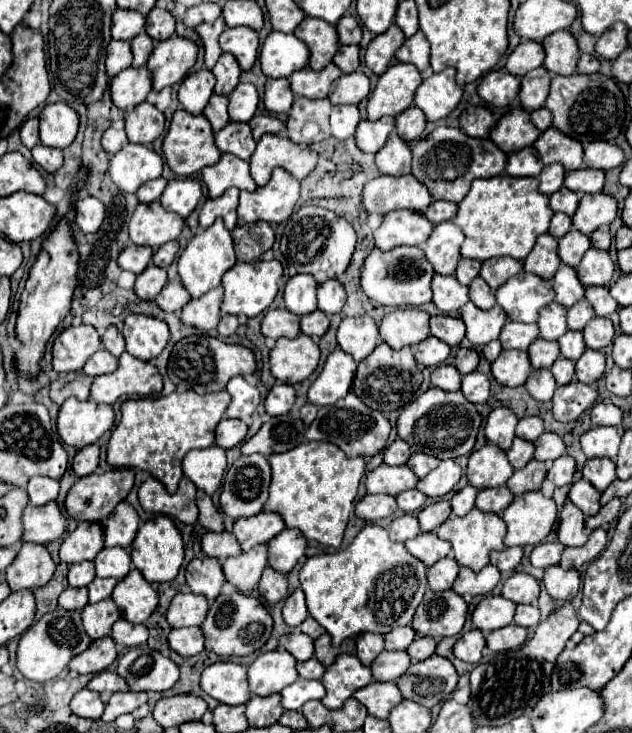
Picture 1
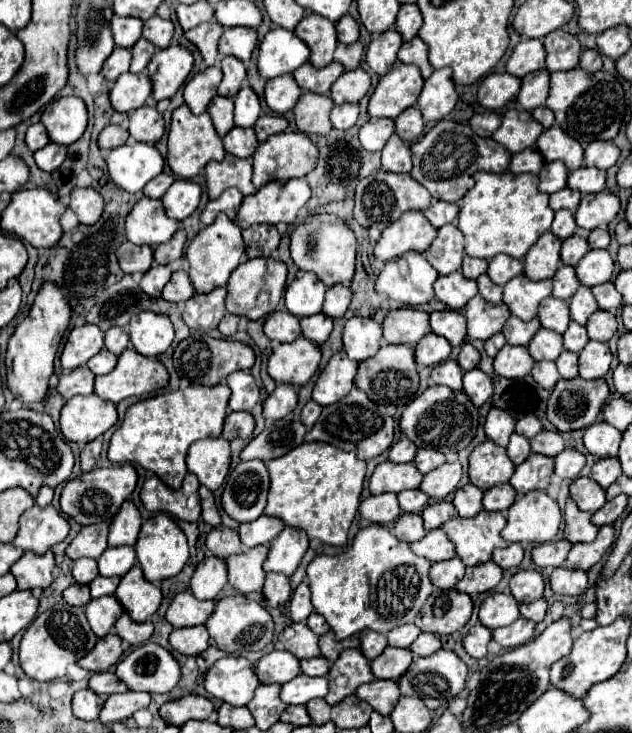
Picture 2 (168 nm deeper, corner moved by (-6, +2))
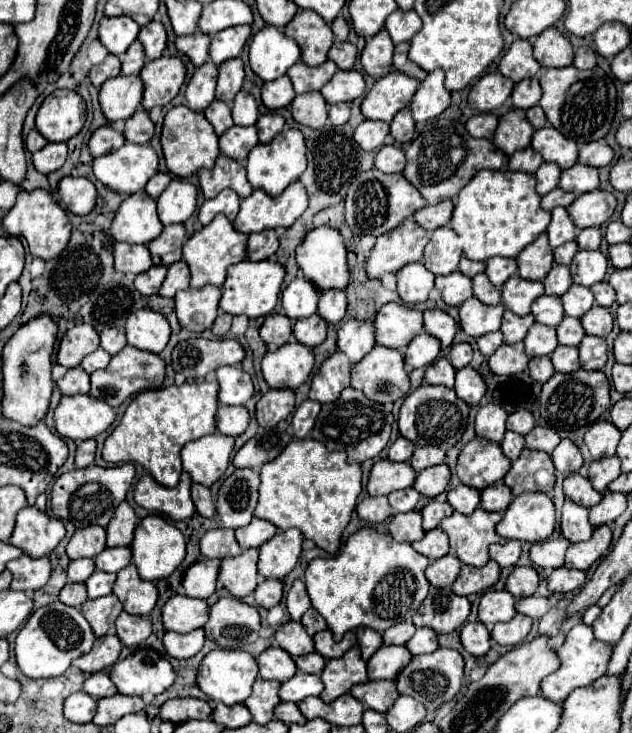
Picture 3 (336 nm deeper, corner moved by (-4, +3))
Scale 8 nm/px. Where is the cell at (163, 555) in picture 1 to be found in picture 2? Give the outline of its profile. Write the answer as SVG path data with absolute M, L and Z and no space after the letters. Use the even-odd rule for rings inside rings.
M157 514L151 516L139 534L139 540L135 544L135 552L137 552L137 560L143 568L143 574L149 582L159 582L171 576L177 576L185 562L189 560L189 550L187 550L187 538L181 532L181 528L173 522L173 518L169 514Z

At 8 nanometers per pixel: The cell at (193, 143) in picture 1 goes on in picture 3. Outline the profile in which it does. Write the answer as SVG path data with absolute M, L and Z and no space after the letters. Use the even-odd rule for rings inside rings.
M185 105L167 111L161 133L161 145L167 169L177 177L189 177L199 169L211 169L215 165L215 159L221 155L219 137L215 135L211 123L205 119L203 113L195 113Z

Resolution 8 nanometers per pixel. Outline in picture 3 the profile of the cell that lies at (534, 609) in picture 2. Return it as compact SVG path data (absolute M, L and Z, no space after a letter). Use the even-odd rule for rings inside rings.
M531 595L525 599L517 599L517 611L531 617L531 619L539 619L547 613L549 609L549 599L547 597L539 597L539 595Z

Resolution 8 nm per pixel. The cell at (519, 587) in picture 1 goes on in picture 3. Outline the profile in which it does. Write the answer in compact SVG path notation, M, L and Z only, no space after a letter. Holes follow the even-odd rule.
M515 567L507 579L507 591L517 599L535 595L537 585L539 585L539 575L533 567Z

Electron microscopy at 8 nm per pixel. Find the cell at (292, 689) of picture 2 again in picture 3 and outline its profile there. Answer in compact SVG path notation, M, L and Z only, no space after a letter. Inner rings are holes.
M297 671L289 681L285 681L281 685L279 697L281 701L291 701L291 703L299 703L301 699L309 697L309 695L321 695L323 691L323 683L319 675L309 675L303 671Z

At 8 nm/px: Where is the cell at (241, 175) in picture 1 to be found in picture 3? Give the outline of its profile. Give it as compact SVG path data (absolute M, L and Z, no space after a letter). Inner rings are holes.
M221 155L213 169L201 169L199 173L199 185L205 195L205 199L211 199L219 195L223 189L233 189L241 199L249 197L253 193L253 187L249 185L245 177L245 165L237 163L235 159L229 159Z

